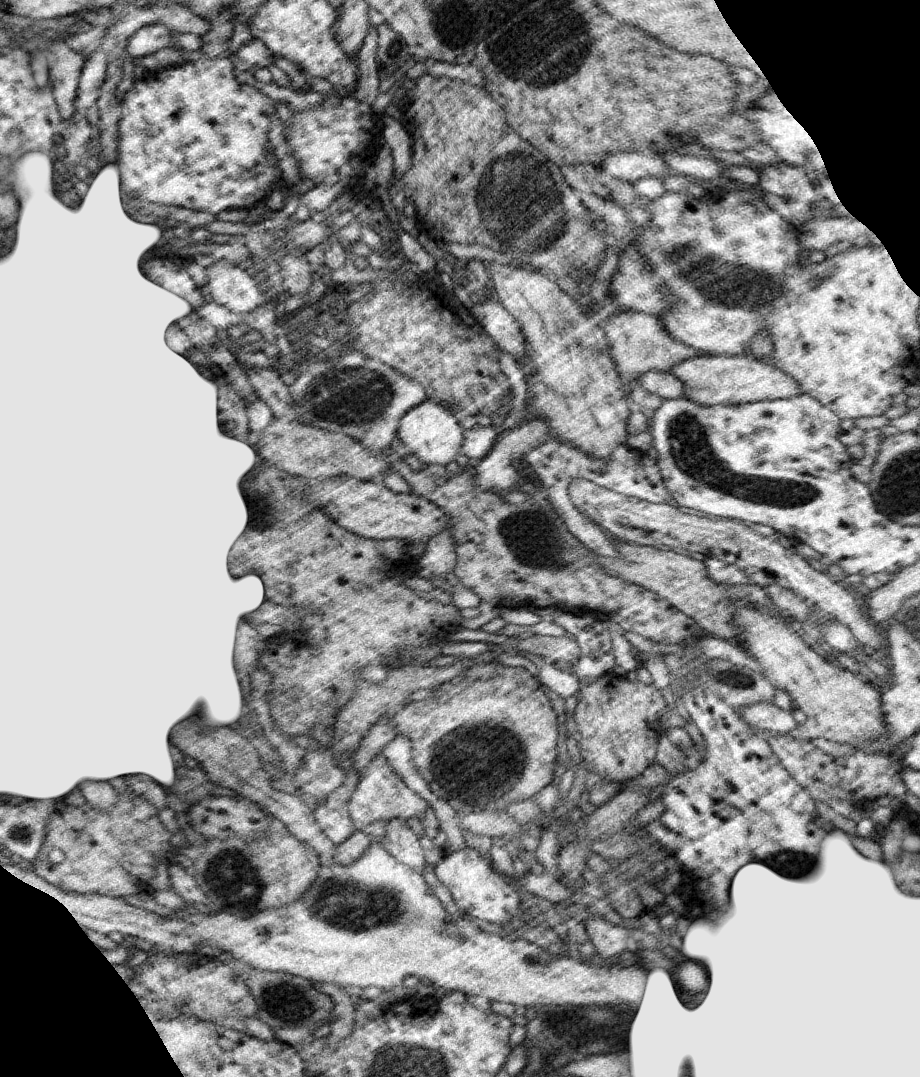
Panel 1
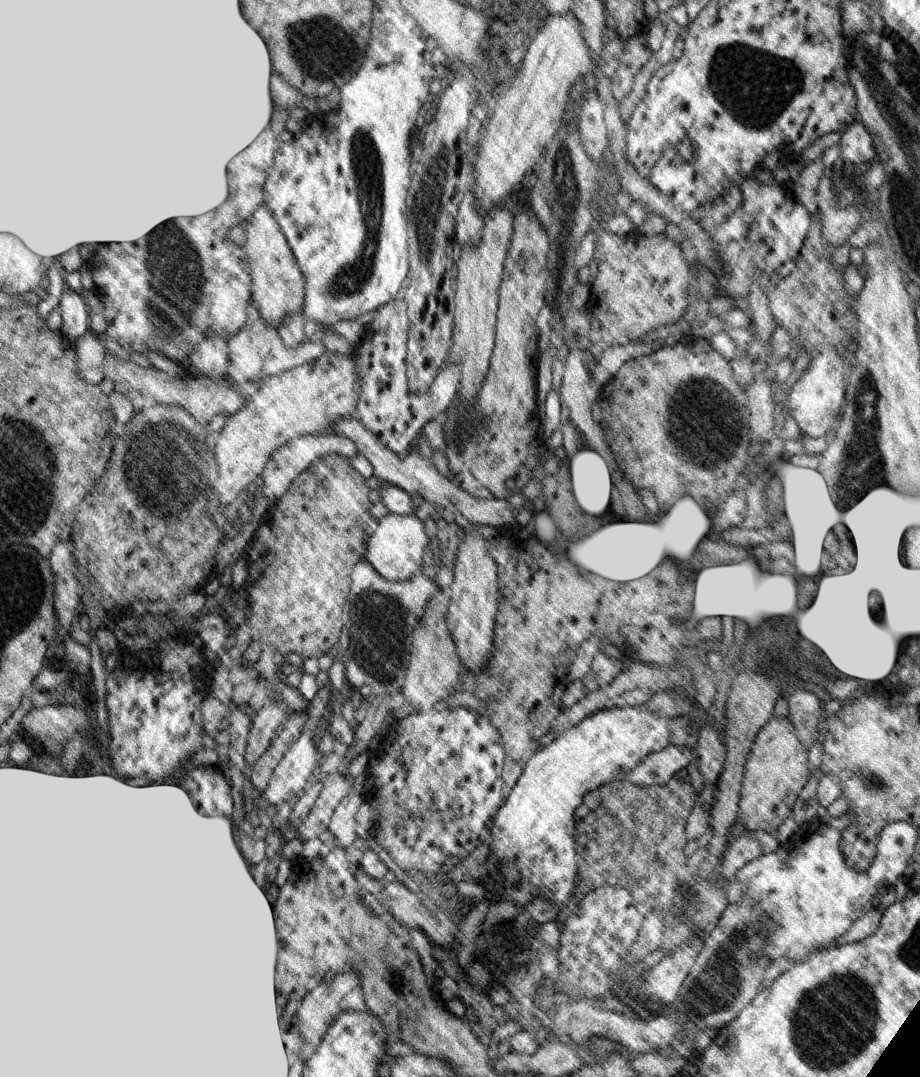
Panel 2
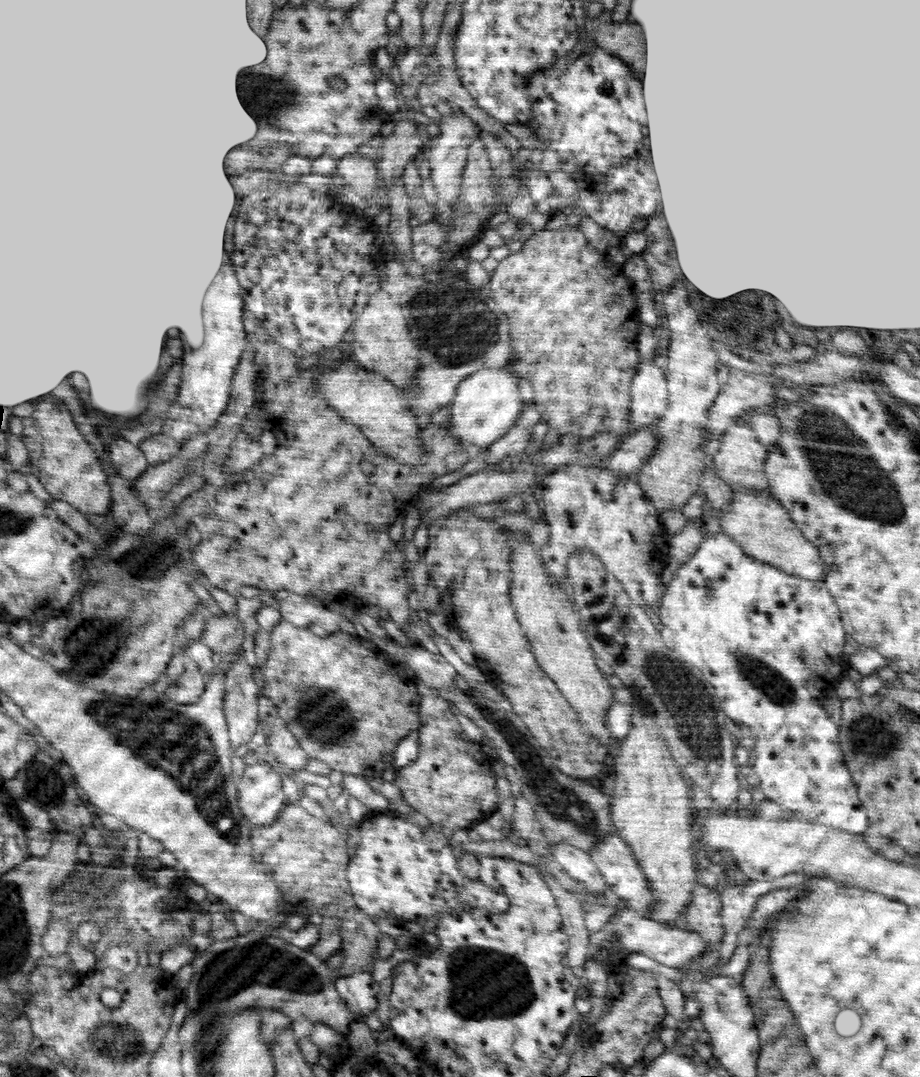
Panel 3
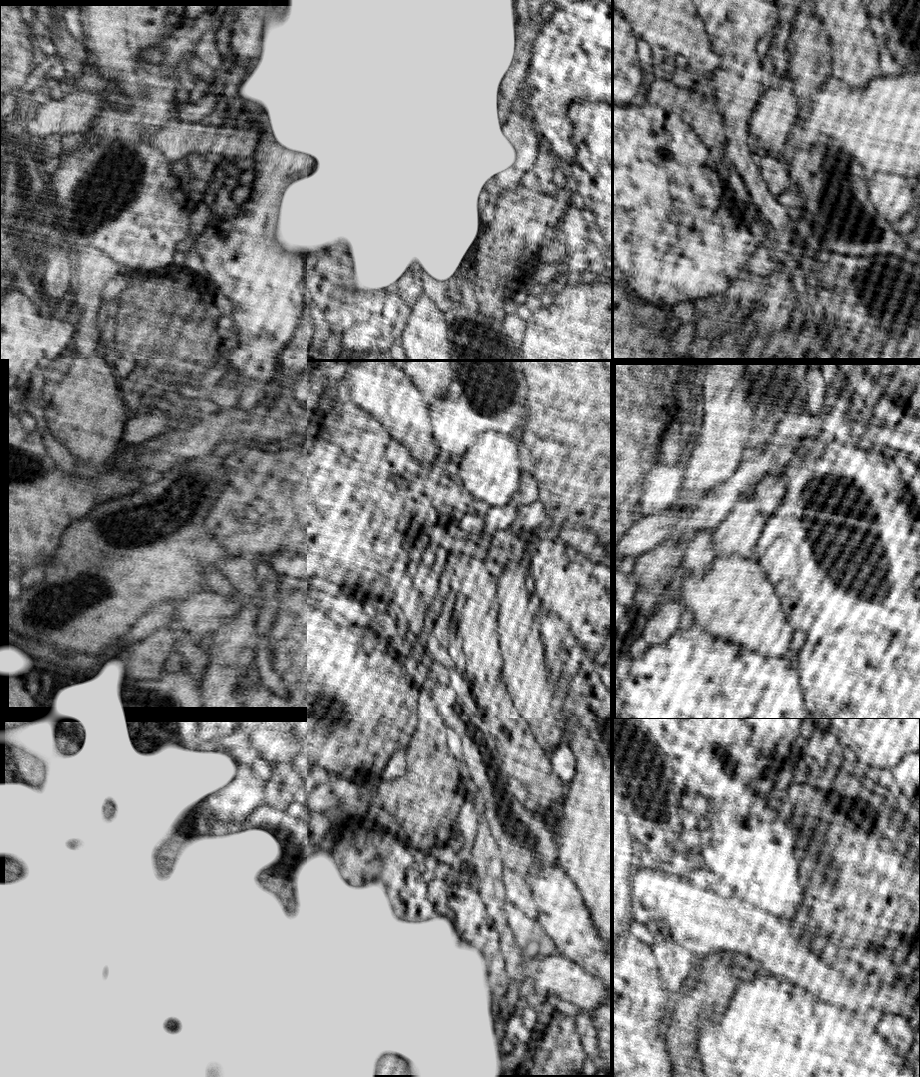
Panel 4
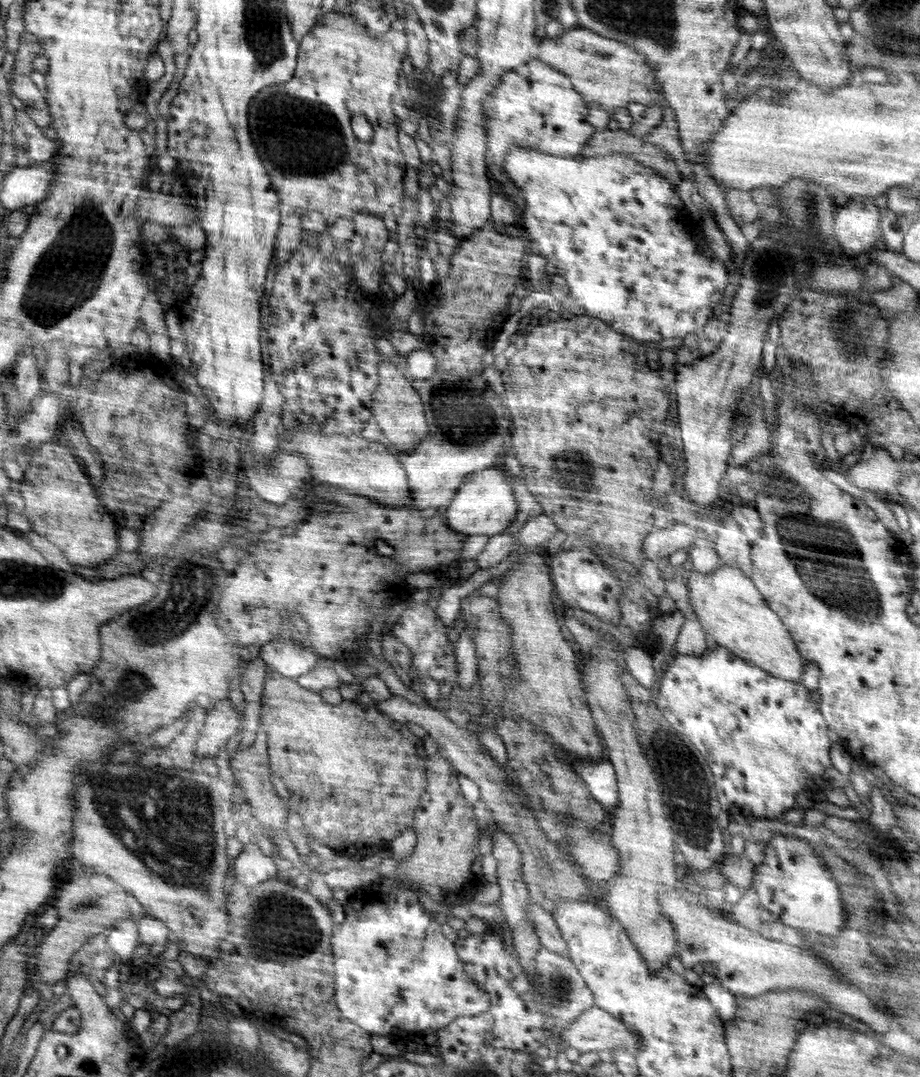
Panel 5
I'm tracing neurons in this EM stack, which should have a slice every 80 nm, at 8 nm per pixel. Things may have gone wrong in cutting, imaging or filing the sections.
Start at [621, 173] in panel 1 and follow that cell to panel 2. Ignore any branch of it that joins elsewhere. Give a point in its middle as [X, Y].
[91, 353]

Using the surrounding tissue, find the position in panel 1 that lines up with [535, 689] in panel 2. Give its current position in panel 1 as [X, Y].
[246, 548]

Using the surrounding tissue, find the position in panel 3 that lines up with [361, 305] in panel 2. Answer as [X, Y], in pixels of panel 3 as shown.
[685, 575]

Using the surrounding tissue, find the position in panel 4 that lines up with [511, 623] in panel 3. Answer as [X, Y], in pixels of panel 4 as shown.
[496, 656]

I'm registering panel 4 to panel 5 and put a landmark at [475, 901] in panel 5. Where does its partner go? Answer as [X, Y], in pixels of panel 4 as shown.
[450, 846]

